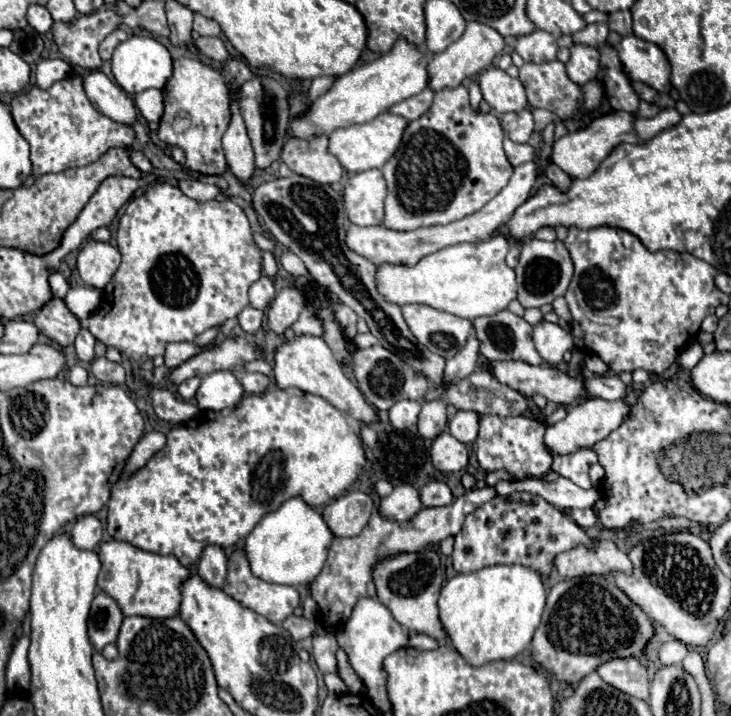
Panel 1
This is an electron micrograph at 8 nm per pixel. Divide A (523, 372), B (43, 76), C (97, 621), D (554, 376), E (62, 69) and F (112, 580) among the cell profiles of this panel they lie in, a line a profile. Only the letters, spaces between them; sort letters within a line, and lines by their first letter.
A D
B E
C
F

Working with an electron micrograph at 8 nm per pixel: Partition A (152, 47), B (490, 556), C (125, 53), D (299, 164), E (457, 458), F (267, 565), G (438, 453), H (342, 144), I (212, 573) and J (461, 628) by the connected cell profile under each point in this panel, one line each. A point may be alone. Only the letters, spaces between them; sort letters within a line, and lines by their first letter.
A C
B
D
E G
F
H
I
J

